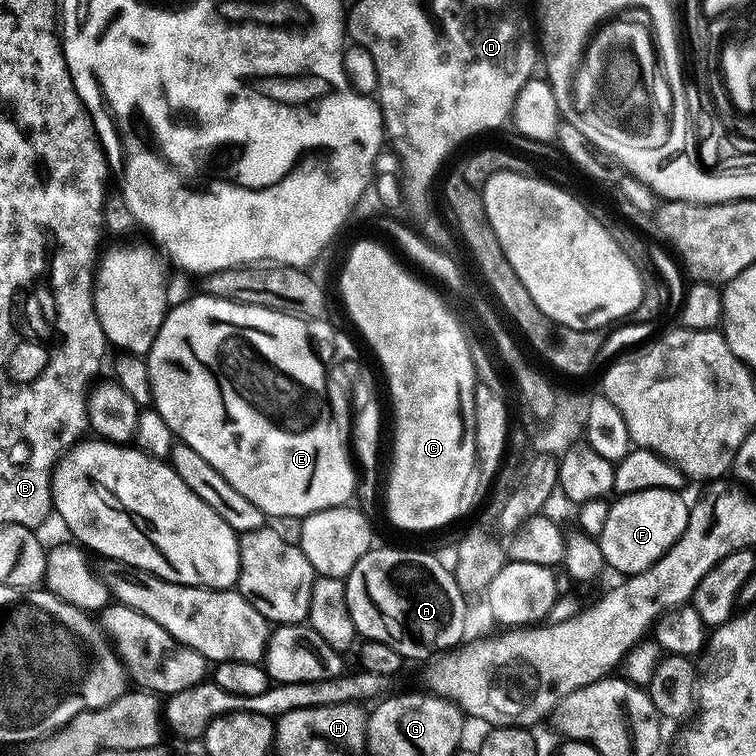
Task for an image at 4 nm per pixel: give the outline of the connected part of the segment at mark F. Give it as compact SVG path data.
M655 488L654 490L638 490L637 492L625 492L619 498L613 499L608 506L606 514L606 526L602 526L602 534L598 537L604 562L607 567L618 570L624 577L636 576L642 570L654 566L678 538L682 538L682 530L686 530L688 521L689 501L680 497L679 491L671 488Z

